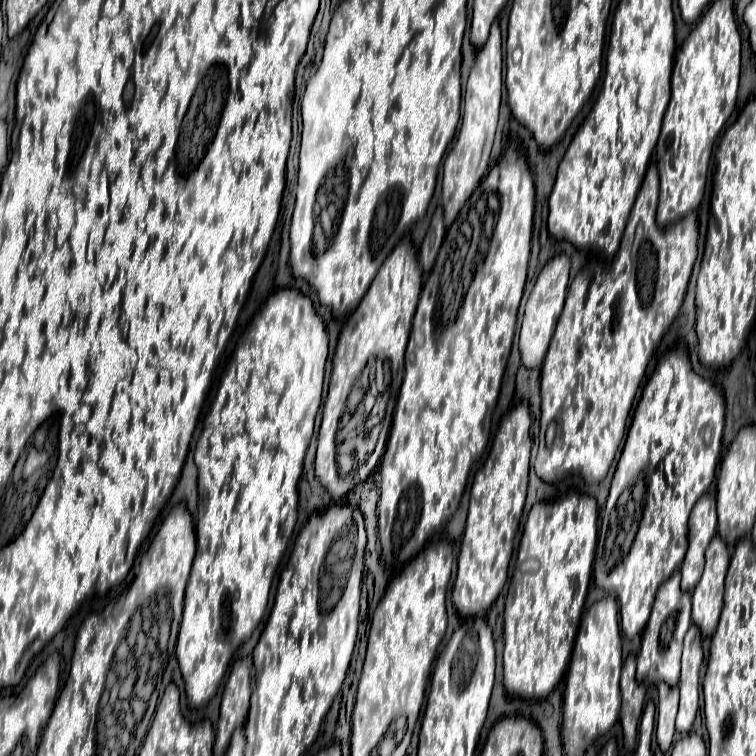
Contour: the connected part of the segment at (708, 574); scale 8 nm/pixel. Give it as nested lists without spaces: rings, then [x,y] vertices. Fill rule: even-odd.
[[[714,536],[706,550],[706,568],[692,594],[692,620],[700,628],[702,636],[712,636],[722,612],[724,576],[728,570],[726,544]]]

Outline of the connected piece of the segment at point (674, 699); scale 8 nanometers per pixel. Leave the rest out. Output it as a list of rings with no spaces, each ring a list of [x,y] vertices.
[[[658,684],[658,714],[656,714],[656,740],[666,752],[674,738],[674,720],[678,712],[678,688],[670,688],[668,684]]]

